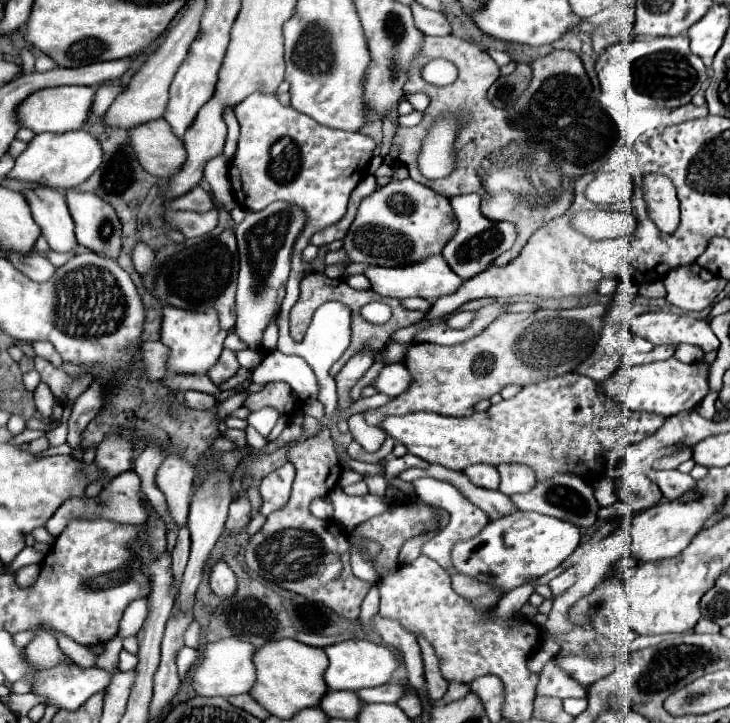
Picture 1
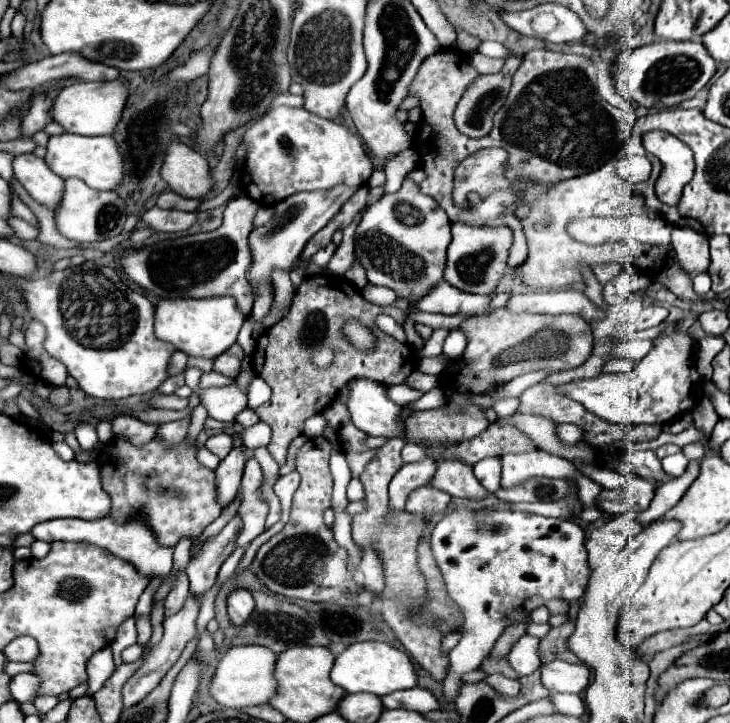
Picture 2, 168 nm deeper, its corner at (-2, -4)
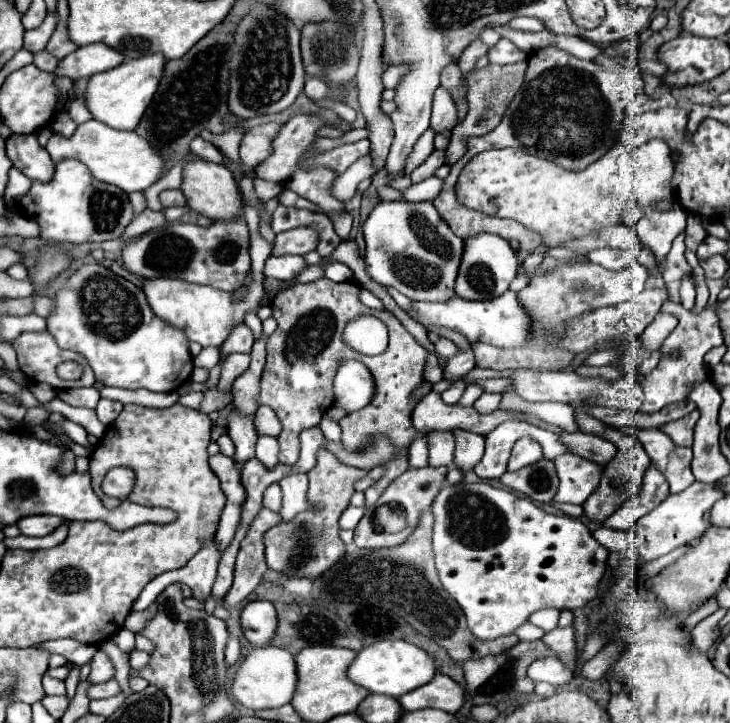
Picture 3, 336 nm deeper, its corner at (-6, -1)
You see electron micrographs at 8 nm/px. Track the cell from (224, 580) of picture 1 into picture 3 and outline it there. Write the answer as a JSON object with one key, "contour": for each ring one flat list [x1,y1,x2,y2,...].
{"contour":[[249,601,245,605,245,609,241,611,241,627,243,627,243,633,245,633,245,637,251,645,257,645,257,647,269,645,271,633,275,633,275,607,273,607,273,603,269,603,269,601]]}

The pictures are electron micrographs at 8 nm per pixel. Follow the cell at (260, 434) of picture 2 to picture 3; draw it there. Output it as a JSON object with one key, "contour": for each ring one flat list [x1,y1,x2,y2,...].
{"contour":[[259,435,259,439,257,439,257,459,263,465,273,467,273,465,277,465,277,453,279,453,277,439,269,437,269,435]]}

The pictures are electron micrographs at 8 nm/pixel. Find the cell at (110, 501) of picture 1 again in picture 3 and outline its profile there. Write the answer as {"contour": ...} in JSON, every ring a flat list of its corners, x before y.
{"contour":[[37,515,37,517,25,517,23,521,17,523,17,527,23,535,43,537,43,535,49,535,51,531,55,531,63,523,69,523,69,521,65,521,63,517,55,517,55,515]]}

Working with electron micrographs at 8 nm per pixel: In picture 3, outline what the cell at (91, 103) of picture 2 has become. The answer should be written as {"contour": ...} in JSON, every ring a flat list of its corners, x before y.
{"contour":[[151,55,141,59,131,59,121,63,117,69,109,69,103,73,97,73,89,77,87,89,85,89,85,107,93,115,93,119,113,127,113,129,125,129,133,131,139,123,139,117,143,115,143,109,151,103,151,97,155,95,155,89,159,85,159,77,165,65,163,55]]}

